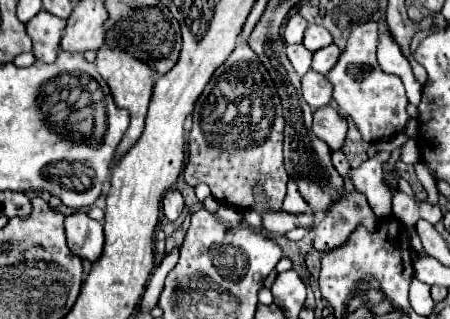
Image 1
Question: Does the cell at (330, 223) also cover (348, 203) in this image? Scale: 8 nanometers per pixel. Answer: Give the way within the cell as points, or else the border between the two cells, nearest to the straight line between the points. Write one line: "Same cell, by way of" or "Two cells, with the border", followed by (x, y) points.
Same cell, by way of (335, 212)

